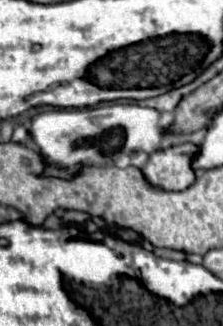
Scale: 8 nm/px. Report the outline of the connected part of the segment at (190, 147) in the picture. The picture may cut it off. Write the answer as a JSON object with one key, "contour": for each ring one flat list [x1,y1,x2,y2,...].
{"contour":[[180,143,156,151,150,155,142,173,146,179,166,191,182,191,190,187,196,179,192,169,192,159,198,155,198,147,194,143]]}

